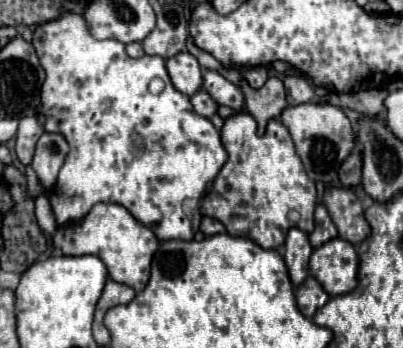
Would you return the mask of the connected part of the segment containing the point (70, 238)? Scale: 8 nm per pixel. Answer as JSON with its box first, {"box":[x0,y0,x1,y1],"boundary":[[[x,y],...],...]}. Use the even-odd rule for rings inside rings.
{"box":[53,204,159,292],"boundary":[[[95,204],[83,220],[67,222],[57,226],[53,234],[53,246],[59,248],[65,256],[85,256],[95,254],[107,266],[109,276],[115,282],[131,286],[135,292],[141,292],[149,282],[149,266],[159,242],[155,234],[139,224],[123,206],[119,204]]]}

